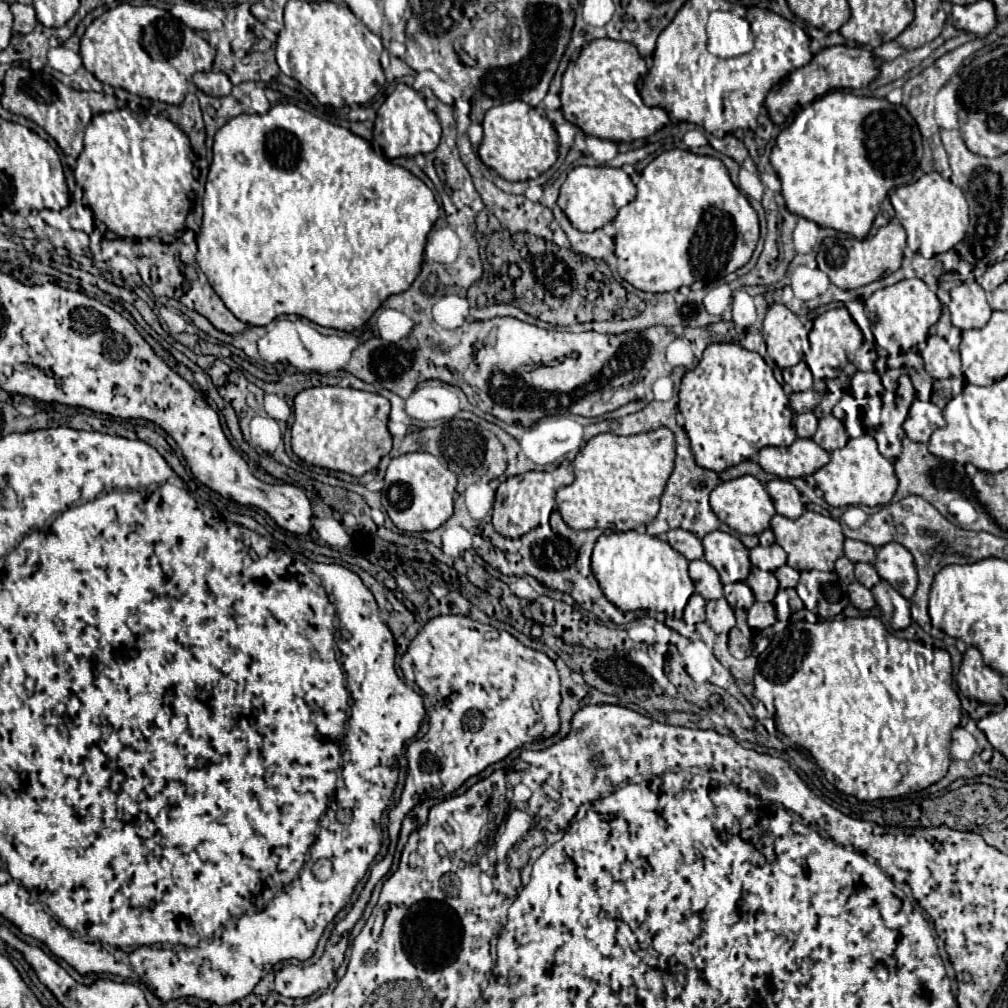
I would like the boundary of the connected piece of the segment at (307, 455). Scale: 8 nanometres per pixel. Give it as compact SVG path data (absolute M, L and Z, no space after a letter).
M341 386L307 388L295 396L291 448L307 464L347 472L351 476L363 476L365 472L377 468L381 458L393 448L387 422L389 400L381 394Z

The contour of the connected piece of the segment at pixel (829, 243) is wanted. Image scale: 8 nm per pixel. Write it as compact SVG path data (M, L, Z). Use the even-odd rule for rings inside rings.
M891 220L887 226L879 228L875 236L867 236L863 240L857 238L825 238L817 252L817 266L825 272L837 288L853 290L867 286L869 282L881 280L895 270L899 270L905 250L905 230L897 220Z

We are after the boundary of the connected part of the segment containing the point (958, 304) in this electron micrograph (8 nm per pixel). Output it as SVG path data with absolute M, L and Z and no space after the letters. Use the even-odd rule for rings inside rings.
M977 282L955 286L951 290L949 310L951 310L951 322L959 330L983 328L993 312L987 302L985 290Z

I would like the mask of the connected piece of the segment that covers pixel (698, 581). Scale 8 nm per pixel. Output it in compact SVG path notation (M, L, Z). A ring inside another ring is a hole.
M693 560L689 564L689 576L695 582L697 594L705 600L717 600L723 596L723 584L719 580L717 570L705 560Z

